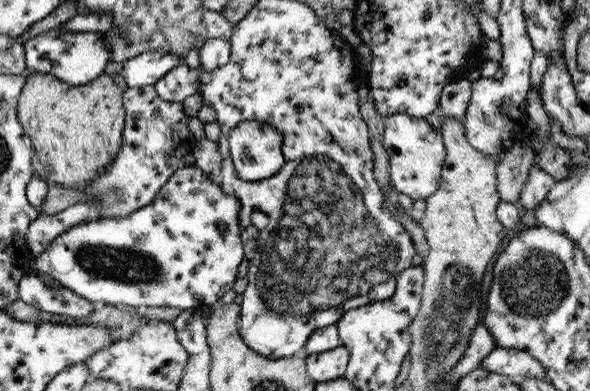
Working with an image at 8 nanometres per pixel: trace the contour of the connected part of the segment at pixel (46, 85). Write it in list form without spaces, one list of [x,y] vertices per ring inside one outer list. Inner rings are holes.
[[[25,72],[27,81],[19,96],[17,117],[35,150],[34,173],[65,188],[85,188],[95,176],[107,170],[121,148],[126,116],[123,91],[105,73],[89,84],[71,85],[53,74]]]

